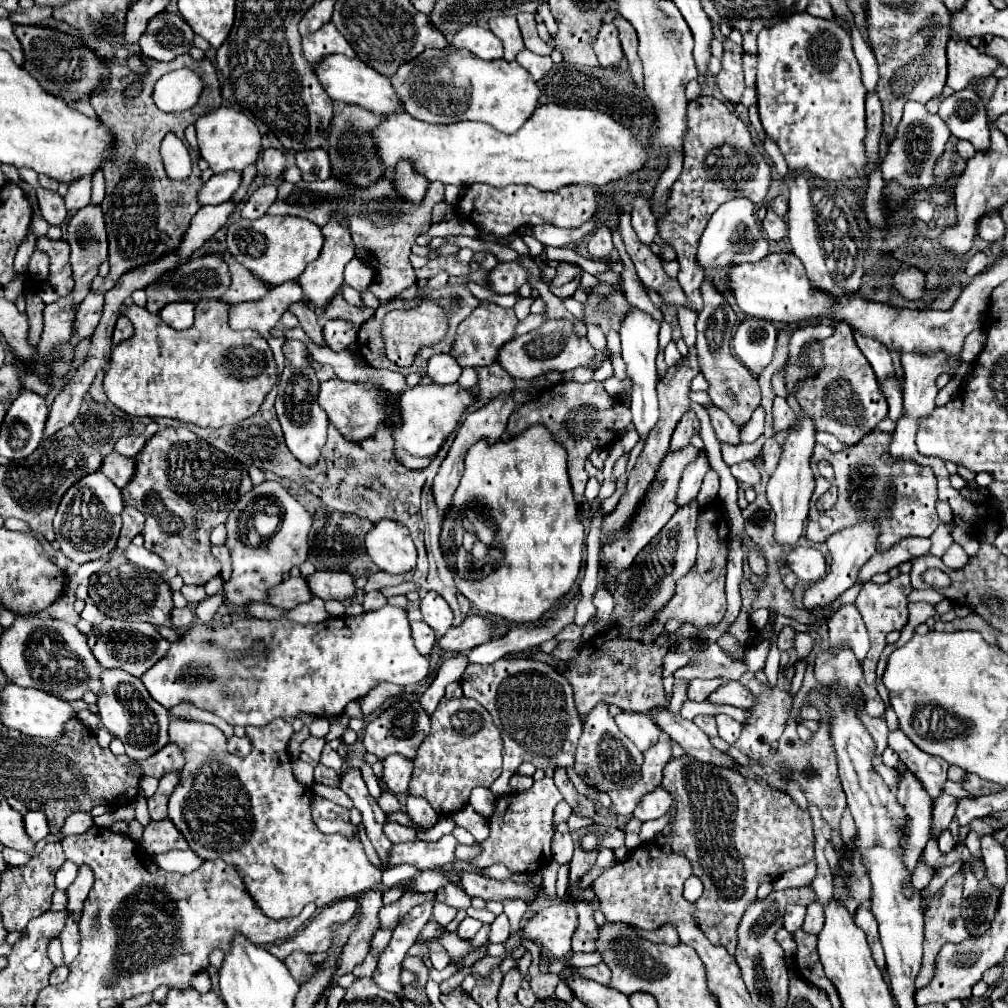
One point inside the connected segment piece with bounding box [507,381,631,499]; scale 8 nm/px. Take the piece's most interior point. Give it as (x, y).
(584, 414)

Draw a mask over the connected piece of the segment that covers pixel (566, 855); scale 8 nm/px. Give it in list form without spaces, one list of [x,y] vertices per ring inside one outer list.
[[[555,833],[553,837],[553,859],[559,865],[569,863],[569,859],[573,857],[573,839],[569,833]]]

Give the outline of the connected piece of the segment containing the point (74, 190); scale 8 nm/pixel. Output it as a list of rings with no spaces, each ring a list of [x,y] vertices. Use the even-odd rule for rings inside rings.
[[[79,179],[79,183],[71,183],[65,195],[65,207],[69,213],[75,213],[89,205],[91,197],[91,179]]]

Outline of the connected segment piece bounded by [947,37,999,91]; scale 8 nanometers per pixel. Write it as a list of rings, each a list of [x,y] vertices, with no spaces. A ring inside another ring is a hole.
[[[951,37],[947,43],[947,59],[949,59],[949,77],[947,85],[953,91],[961,91],[975,77],[987,77],[999,63],[995,59],[979,53],[969,41]]]

